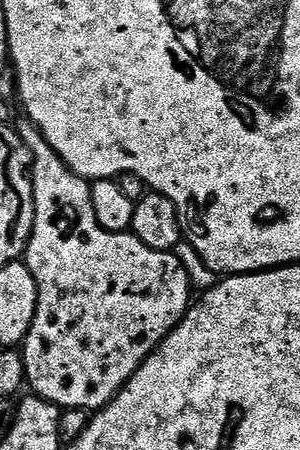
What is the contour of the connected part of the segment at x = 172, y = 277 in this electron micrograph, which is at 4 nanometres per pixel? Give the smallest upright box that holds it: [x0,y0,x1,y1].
[18,120,194,412]

